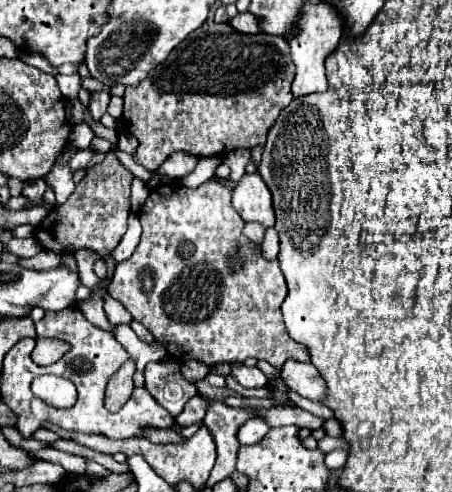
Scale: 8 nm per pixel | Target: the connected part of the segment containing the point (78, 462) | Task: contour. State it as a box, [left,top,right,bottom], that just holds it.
[30,448,86,474]

